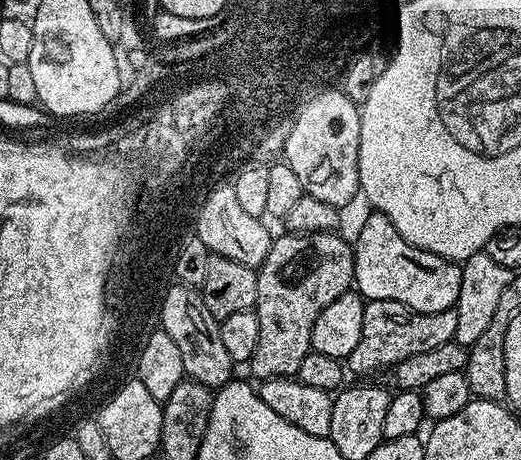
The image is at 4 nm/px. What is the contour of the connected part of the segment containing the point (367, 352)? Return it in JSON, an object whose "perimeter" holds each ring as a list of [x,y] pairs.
{"perimeter":[[[373,300],[365,305],[365,324],[361,328],[361,341],[345,359],[346,365],[355,374],[371,374],[374,370],[390,371],[409,356],[441,348],[452,341],[457,332],[457,312],[449,309],[436,314],[426,314],[405,308],[393,300]]]}

